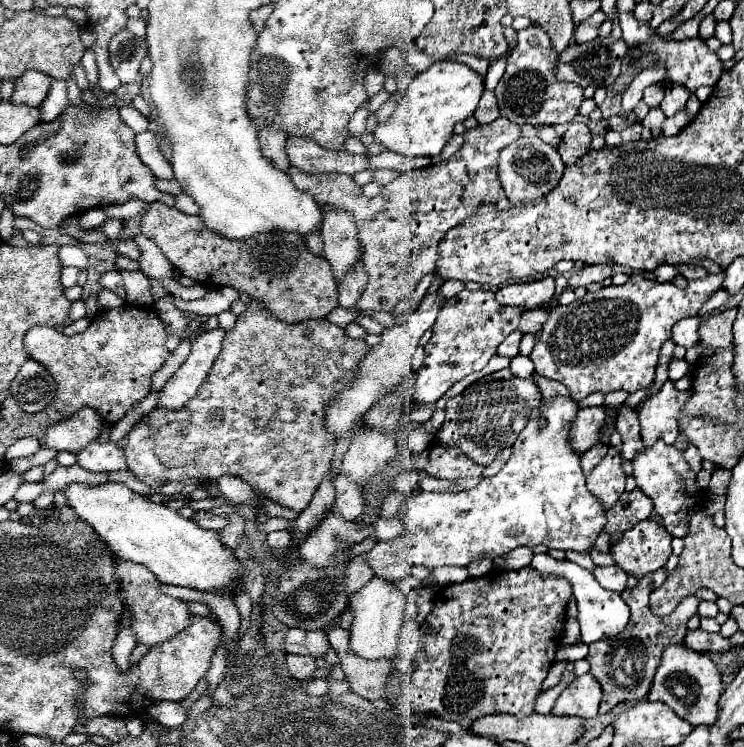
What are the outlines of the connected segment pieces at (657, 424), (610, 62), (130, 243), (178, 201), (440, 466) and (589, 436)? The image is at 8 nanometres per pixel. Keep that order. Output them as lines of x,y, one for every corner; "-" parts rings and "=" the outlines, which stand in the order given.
666,380
664,386
648,396
636,410
642,426
642,442
644,446
650,446
658,438
662,438
668,444
674,444
678,438
678,412
688,400
690,390
680,392
674,388
672,380
=
594,38
592,42
586,42
586,44
570,44
562,52
556,64
556,78
562,82
574,82
582,88
586,86
608,88
620,74
620,60
626,54
626,50
628,48
624,46
624,40
612,40
612,38
=
130,238
130,240
126,240
126,244
118,244
118,248
116,248
116,254
120,254
120,256
128,256
128,258
132,258
132,260
138,260
138,246
134,244
134,240
=
184,192
174,196
174,206
184,214
196,214
196,204
192,204
192,200
=
434,450
428,458
426,470
430,476
458,480
458,478
478,478
482,474
482,466
464,458
460,450
=
592,406
592,408
580,408
578,418
572,426
572,446
584,454
588,448
592,448
598,438
600,430
604,426
604,406

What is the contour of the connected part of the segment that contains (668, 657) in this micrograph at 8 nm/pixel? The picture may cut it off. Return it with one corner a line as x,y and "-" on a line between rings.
674,644
674,646
666,646
662,652
662,662
656,670
648,700
668,704
680,718
684,718
692,726
698,726
698,724
710,726
716,722
716,716
718,716
716,702
722,692
724,692
724,686
714,662
702,652
694,652
684,644

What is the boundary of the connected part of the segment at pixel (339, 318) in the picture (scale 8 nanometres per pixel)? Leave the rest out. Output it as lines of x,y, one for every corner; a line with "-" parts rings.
338,306
338,308
334,308
334,310
328,314
328,320
330,320
332,324
344,328
344,326
348,326
350,322
354,322
356,314
358,314
356,308
342,308
342,306

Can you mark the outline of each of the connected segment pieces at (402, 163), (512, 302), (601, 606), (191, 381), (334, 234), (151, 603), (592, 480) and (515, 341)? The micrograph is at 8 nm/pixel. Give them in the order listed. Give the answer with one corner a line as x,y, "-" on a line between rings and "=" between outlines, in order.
384,150
378,156
370,156
370,170
378,170
378,168
390,168
390,170
398,170
398,172
408,172
414,168
424,168
432,164
432,158
408,158
396,152
388,152
=
554,278
508,284
508,286
500,286
500,290
496,292
496,300
500,304
526,308
526,310
548,306
552,298
554,298
=
534,554
530,566
540,576
558,576
558,578
566,578
570,582
574,598
578,602
578,622
580,622
580,634
582,634
582,642
584,644
592,644
592,642
596,642
600,638
616,636
628,624
630,610
624,604
624,600
620,598
620,594
604,590
596,582
596,578
592,576
592,572
588,572
586,568
582,568
582,566
578,566
574,562
568,562
568,560
556,560
550,554
=
216,328
196,338
188,360
172,374
172,378
158,392
158,408
180,410
198,392
198,386
204,382
212,362
216,360
216,354
220,352
224,334
224,330
=
328,208
324,212
322,226
324,258
330,262
334,278
342,278
360,256
360,242
356,238
356,226
350,212
340,208
=
114,560
114,578
118,580
118,596
124,604
124,614
128,614
132,622
130,628
136,634
138,644
152,648
178,636
182,630
188,628
190,618
192,618
188,602
164,594
160,590
162,584
154,578
152,572
146,570
146,566
130,564
126,560
=
610,448
602,462
586,476
586,488
598,498
602,506
612,506
616,498
624,492
626,474
622,472
622,456
618,450
=
514,330
512,334
508,334
508,336
504,338
504,342
498,346
496,354
498,354
498,356
508,356
508,358
516,356
516,354
518,354
518,344
520,344
520,338
522,338
522,334
520,334
518,330

